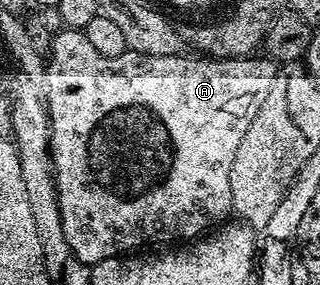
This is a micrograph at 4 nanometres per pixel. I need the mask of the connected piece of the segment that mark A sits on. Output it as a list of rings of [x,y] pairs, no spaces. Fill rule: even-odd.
[[[64,29],[54,32],[51,36],[51,50],[45,63],[45,106],[51,128],[51,165],[55,173],[55,197],[59,202],[61,229],[71,255],[87,263],[86,265],[94,265],[124,253],[134,252],[131,251],[134,247],[143,247],[146,243],[171,245],[176,241],[194,241],[210,232],[216,225],[222,224],[232,214],[229,169],[233,165],[237,145],[241,145],[249,125],[253,125],[253,117],[257,117],[257,109],[261,109],[265,97],[269,94],[269,85],[273,85],[277,67],[267,57],[213,59],[187,54],[139,55],[135,51],[127,51],[121,57],[101,57],[101,53],[97,53],[97,49],[89,45],[89,37],[82,30]]]

